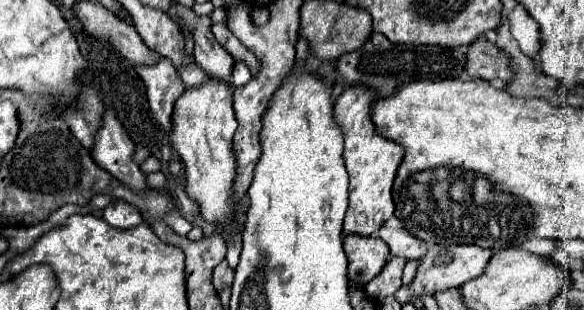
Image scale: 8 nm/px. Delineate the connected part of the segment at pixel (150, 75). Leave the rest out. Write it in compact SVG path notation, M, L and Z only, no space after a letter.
M164 57L160 63L156 63L152 67L140 65L140 67L136 67L136 71L146 85L150 111L154 113L154 117L162 125L162 129L170 133L176 97L180 97L186 91L186 85L180 81L180 75L176 73L174 65Z

